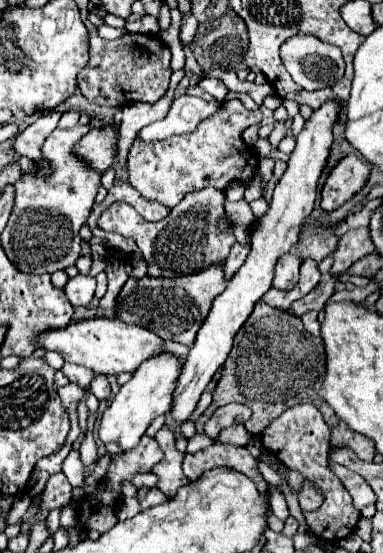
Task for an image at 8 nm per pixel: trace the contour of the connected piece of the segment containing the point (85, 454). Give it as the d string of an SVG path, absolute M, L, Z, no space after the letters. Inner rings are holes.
M90 413L87 420L86 437L82 440L79 448L80 459L85 466L89 466L98 460L97 445L93 436L94 423L96 423L96 415Z

